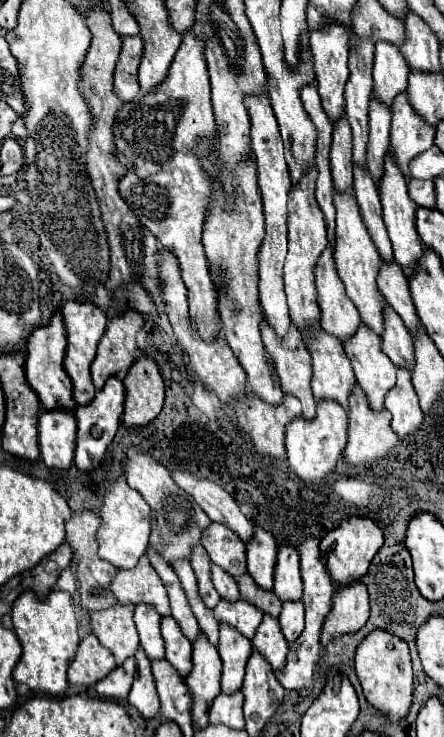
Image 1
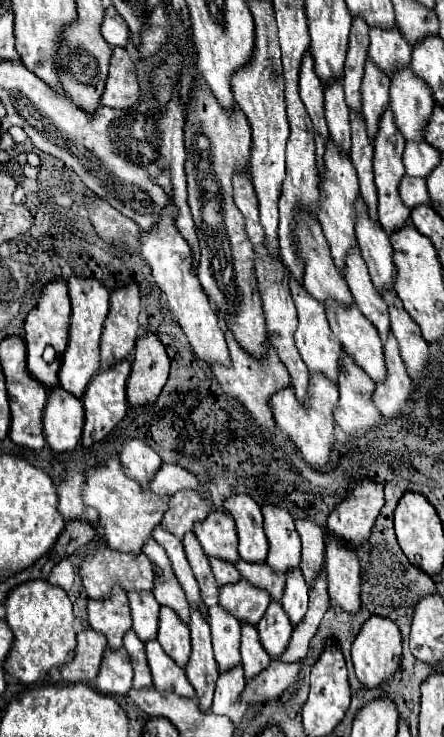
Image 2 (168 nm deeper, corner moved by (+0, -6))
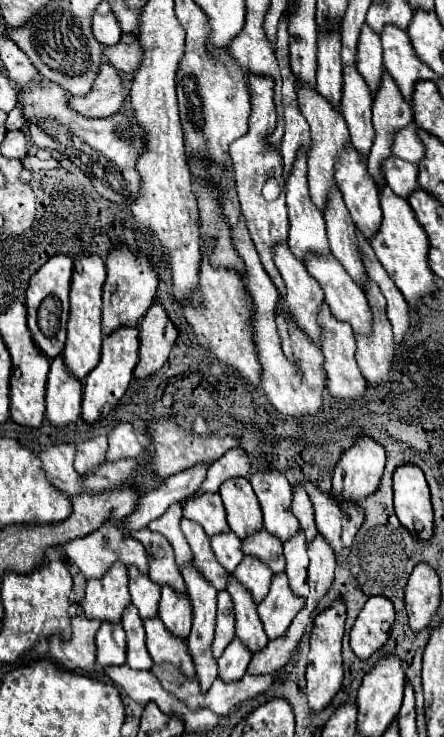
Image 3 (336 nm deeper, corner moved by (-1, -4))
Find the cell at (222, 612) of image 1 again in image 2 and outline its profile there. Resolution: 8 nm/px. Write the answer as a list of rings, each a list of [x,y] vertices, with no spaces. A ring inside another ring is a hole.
[[[238,580],[234,584],[226,584],[220,588],[220,606],[230,610],[238,620],[250,622],[252,626],[264,616],[270,604],[270,596],[262,592],[262,588],[254,588],[246,584],[246,580]]]

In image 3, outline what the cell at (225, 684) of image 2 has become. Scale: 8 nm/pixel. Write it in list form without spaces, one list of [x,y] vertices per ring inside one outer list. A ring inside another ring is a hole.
[[[235,638],[235,642],[231,642],[227,646],[227,650],[221,654],[221,658],[217,658],[219,678],[223,682],[239,682],[247,674],[249,662],[251,662],[249,650]]]

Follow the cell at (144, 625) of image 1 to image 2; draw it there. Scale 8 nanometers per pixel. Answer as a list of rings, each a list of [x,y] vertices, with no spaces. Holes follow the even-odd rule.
[[[130,592],[128,600],[130,600],[130,608],[132,608],[134,632],[140,636],[142,642],[156,638],[160,604],[152,596],[152,592]]]

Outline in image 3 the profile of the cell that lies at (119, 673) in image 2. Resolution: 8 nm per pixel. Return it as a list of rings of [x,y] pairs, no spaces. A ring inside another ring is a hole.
[[[103,622],[95,640],[97,640],[97,668],[101,676],[105,676],[105,668],[125,664],[127,642],[121,626],[107,626],[107,622]]]

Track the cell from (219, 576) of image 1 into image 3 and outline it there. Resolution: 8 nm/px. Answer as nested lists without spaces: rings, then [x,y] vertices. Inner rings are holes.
[[[227,532],[227,534],[217,534],[215,538],[211,538],[211,548],[215,552],[217,562],[227,570],[233,572],[239,562],[243,560],[243,552],[241,552],[241,542],[239,538],[235,538],[235,534]]]

